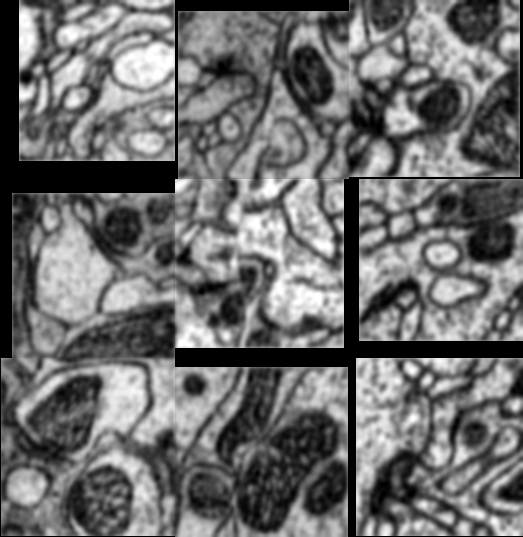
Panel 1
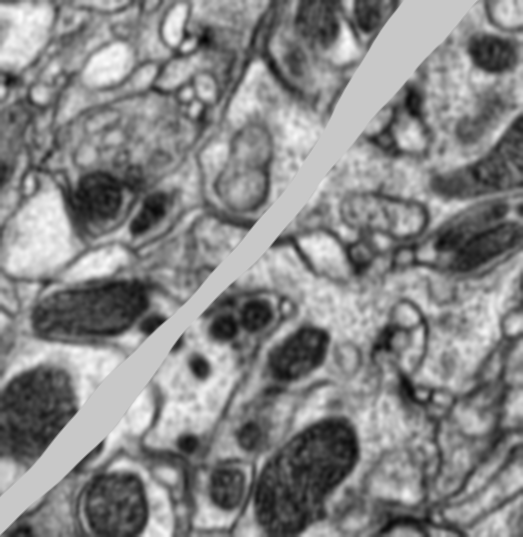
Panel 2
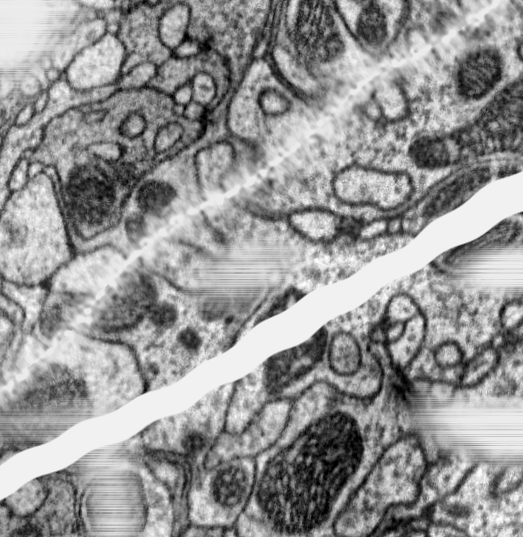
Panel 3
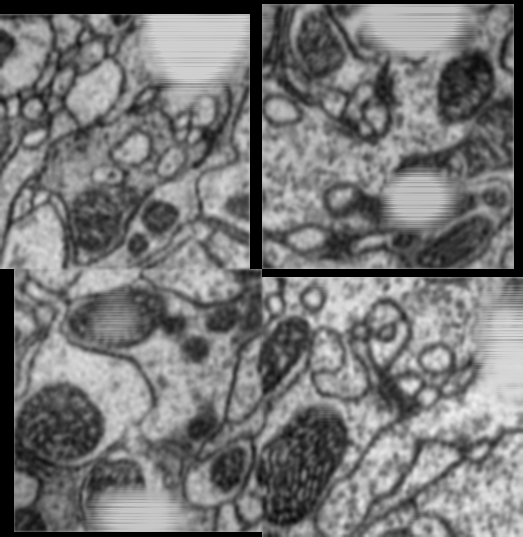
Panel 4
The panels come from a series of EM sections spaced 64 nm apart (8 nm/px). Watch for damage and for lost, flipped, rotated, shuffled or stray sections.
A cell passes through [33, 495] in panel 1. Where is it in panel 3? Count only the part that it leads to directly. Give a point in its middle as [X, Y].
[25, 494]

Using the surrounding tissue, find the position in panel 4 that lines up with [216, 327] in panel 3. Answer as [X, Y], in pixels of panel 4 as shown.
[228, 339]

